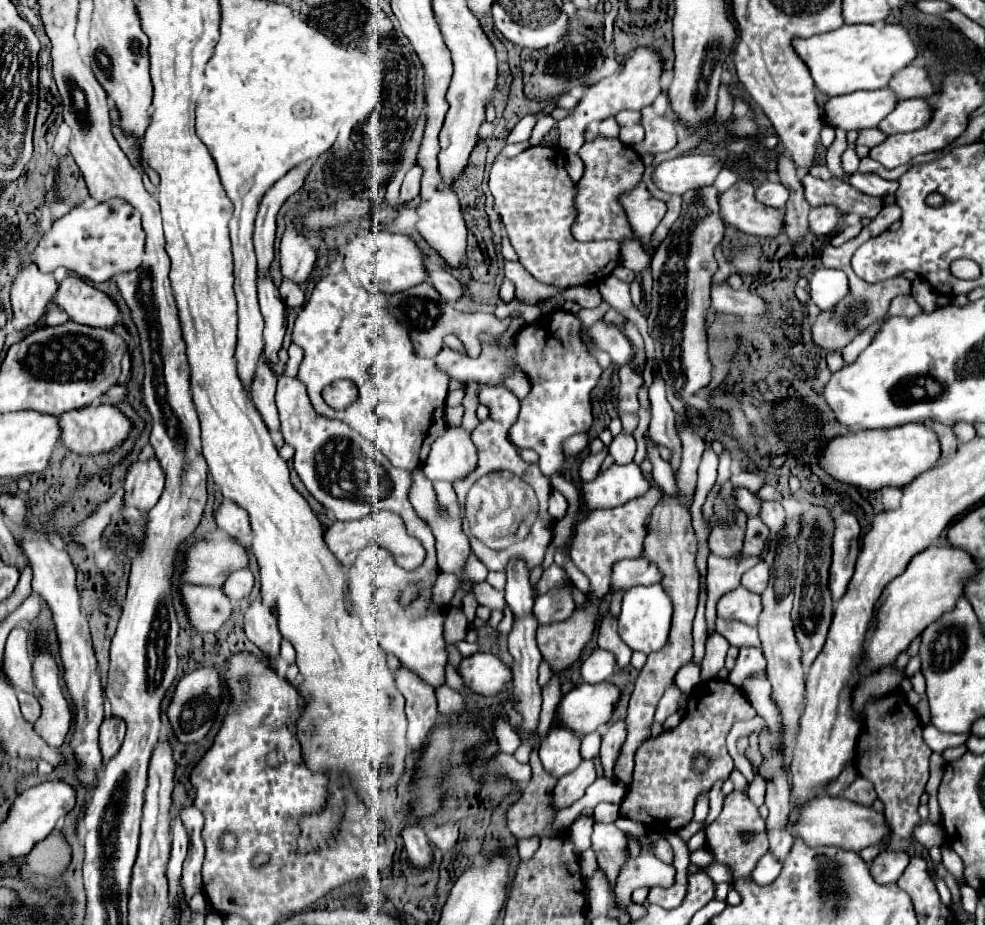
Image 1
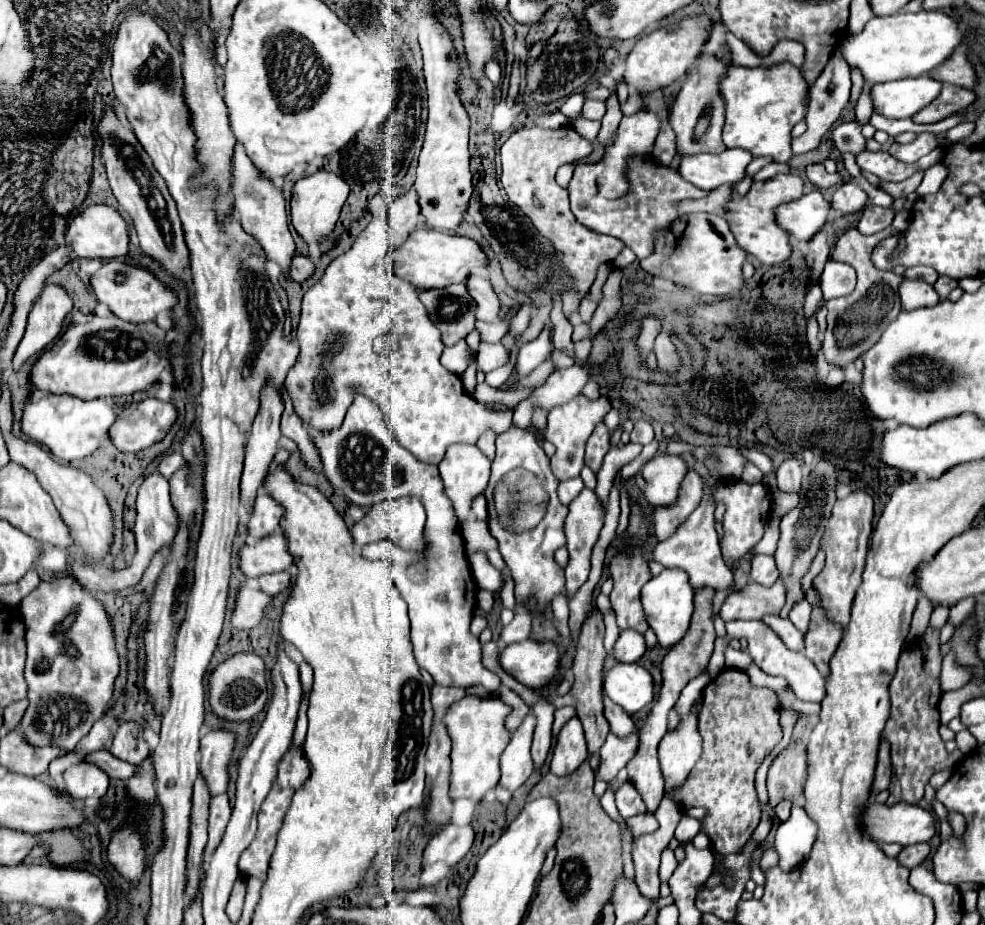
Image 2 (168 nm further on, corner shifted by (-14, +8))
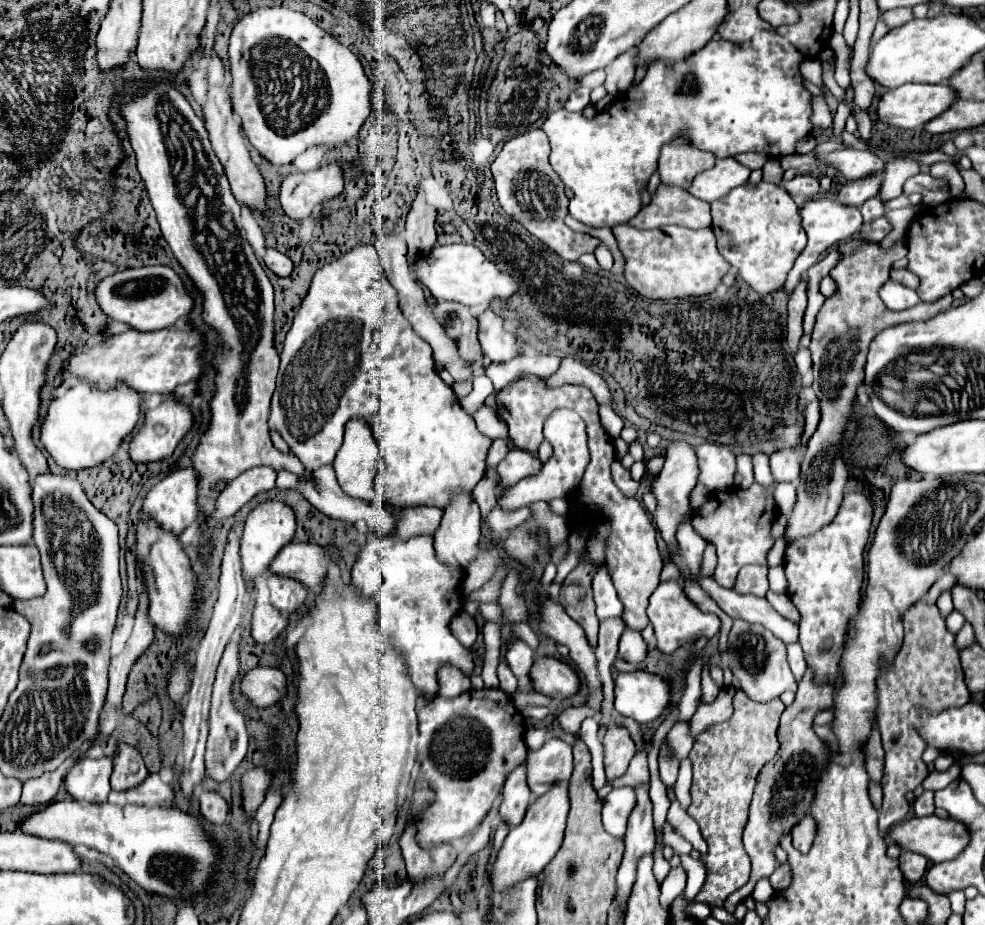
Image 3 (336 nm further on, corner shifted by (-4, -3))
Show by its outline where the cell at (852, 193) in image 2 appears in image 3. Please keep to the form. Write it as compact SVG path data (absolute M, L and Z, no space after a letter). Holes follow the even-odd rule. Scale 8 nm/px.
M871 176L869 180L855 180L839 190L837 202L843 206L861 206L867 198L877 196L879 188L881 188L881 176Z

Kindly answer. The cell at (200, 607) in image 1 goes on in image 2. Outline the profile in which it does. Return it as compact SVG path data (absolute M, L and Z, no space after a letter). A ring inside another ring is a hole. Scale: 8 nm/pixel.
M241 587L239 597L237 597L237 607L233 611L233 627L237 629L253 629L255 625L261 623L261 619L265 617L265 609L269 605L271 597L267 593L263 593L261 589L253 589L253 587Z

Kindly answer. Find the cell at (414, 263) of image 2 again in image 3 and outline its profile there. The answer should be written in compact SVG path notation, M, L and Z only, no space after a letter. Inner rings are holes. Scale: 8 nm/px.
M449 244L449 246L433 246L431 254L419 258L413 264L413 272L417 282L421 282L433 298L437 300L453 300L465 306L477 306L483 302L491 302L493 298L509 298L517 292L519 284L513 276L499 272L493 262L489 262L479 248L471 244Z

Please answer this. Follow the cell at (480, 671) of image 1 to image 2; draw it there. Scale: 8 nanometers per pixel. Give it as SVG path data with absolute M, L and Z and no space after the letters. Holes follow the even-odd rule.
M523 641L513 643L501 651L501 667L519 683L531 689L547 687L561 663L561 653L553 641Z

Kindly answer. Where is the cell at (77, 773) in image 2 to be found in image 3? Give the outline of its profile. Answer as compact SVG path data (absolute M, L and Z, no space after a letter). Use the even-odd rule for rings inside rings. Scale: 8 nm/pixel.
M85 758L77 762L65 776L65 790L77 802L103 804L107 802L107 794L111 790L109 786L111 768L113 768L111 758L101 758L101 760Z

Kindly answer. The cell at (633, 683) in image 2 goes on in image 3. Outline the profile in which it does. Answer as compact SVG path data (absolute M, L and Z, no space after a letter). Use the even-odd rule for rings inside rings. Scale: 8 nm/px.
M643 670L637 672L621 672L615 676L615 700L613 706L621 716L633 718L639 724L647 724L653 722L655 718L659 718L663 714L663 710L669 704L669 684L665 680L661 680L655 674L647 674Z

